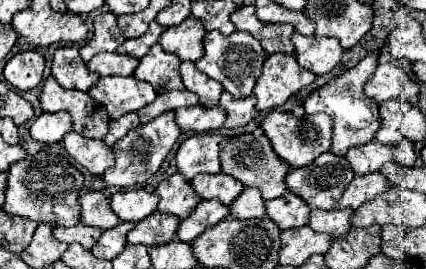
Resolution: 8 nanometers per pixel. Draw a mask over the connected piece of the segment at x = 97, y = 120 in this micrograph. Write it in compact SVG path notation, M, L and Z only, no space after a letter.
M52 76L44 82L40 94L40 106L44 112L68 112L72 116L74 132L84 138L102 140L108 130L108 112L102 104L96 104L86 92L64 90Z

